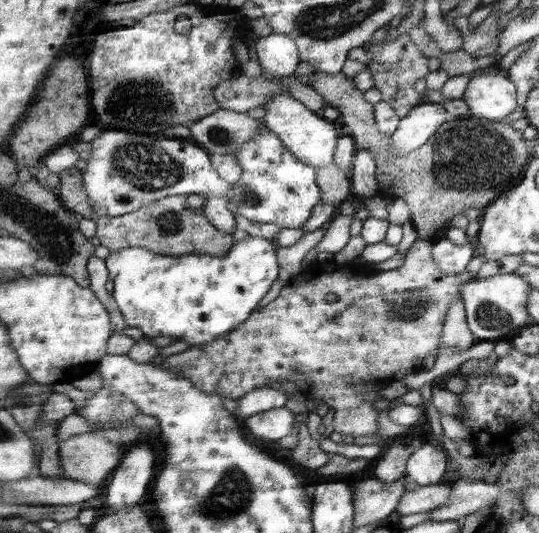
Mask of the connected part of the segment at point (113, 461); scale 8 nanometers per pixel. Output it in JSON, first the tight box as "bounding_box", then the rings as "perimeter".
{"bounding_box":[57,431,124,486],"perimeter":[[[105,431],[89,432],[69,437],[58,444],[57,455],[61,458],[63,477],[91,486],[105,486],[124,458],[123,448],[105,437]]]}

